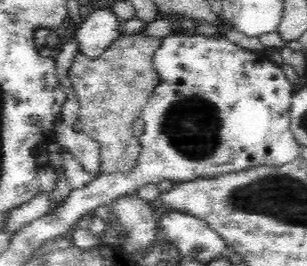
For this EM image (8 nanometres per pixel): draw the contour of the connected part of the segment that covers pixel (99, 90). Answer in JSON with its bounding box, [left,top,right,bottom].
[67,32,162,175]

